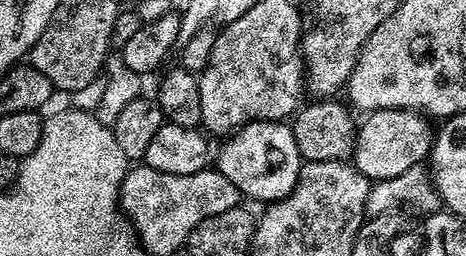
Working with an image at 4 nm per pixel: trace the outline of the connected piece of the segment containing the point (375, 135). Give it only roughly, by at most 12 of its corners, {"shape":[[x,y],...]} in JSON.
{"shape":[[416,111],[370,112],[352,164],[369,181],[420,166],[433,127]]}

